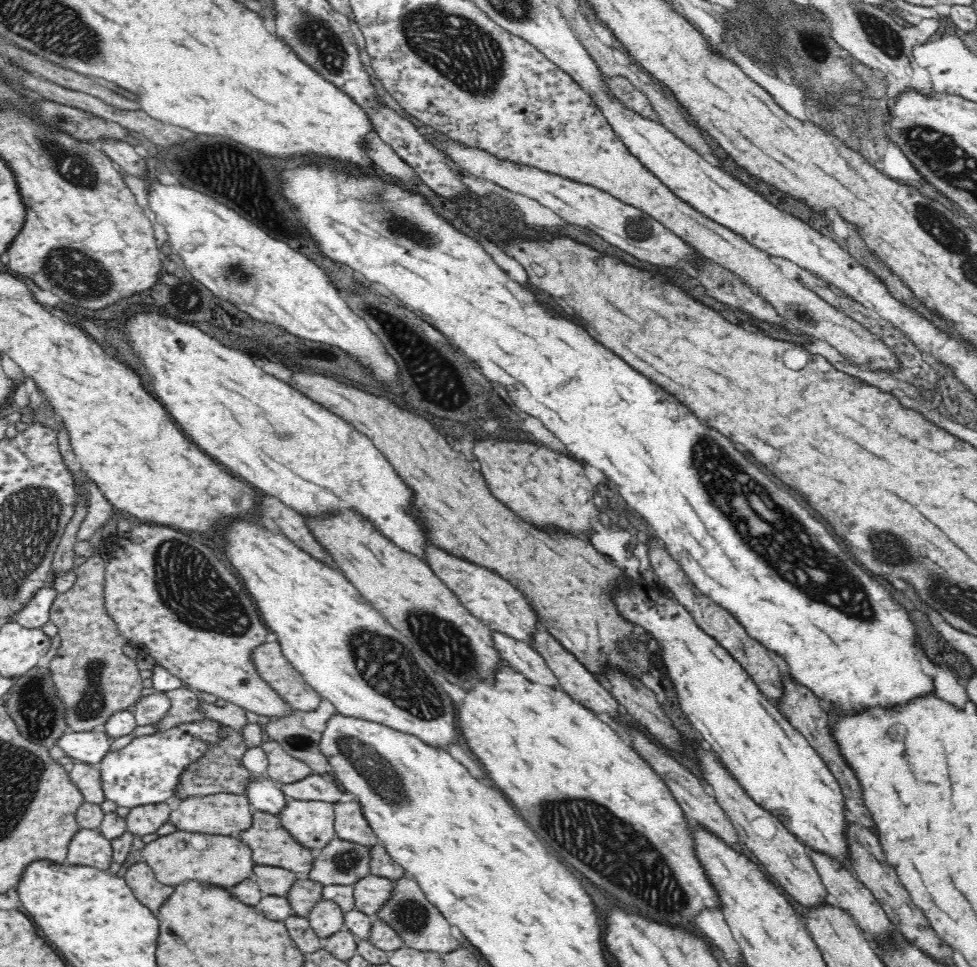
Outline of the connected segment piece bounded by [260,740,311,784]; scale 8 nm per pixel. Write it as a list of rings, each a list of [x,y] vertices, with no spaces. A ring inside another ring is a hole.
[[[269,740],[261,744],[260,747],[267,755],[266,775],[278,784],[298,782],[311,775],[311,768],[304,762],[298,762],[298,760],[290,757],[280,743]]]

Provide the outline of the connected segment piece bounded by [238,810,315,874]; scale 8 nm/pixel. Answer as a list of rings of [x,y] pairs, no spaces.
[[[252,810],[252,824],[250,828],[244,829],[238,834],[240,834],[240,840],[251,848],[252,858],[254,858],[256,864],[278,866],[278,868],[285,868],[292,872],[304,874],[308,874],[312,868],[315,853],[308,848],[302,847],[300,843],[297,843],[290,836],[288,831],[282,827],[282,823],[280,823],[277,815],[260,810]]]

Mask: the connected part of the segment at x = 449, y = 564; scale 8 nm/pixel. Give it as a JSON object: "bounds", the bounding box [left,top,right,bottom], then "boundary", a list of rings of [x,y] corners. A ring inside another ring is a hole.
{"bounds":[422,541,538,645],"boundary":[[[429,541],[422,555],[424,555],[424,562],[449,589],[452,589],[452,592],[475,618],[487,624],[491,630],[503,632],[516,640],[532,645],[530,636],[532,636],[534,624],[538,623],[537,617],[526,597],[514,584],[493,570],[436,547]]]}

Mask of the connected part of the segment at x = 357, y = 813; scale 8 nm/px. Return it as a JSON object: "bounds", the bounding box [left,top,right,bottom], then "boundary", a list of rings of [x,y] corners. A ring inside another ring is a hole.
{"bounds":[332,801,378,848],"boundary":[[[349,801],[332,805],[335,812],[334,830],[339,839],[369,848],[378,844],[377,836],[364,817],[359,802]]]}

